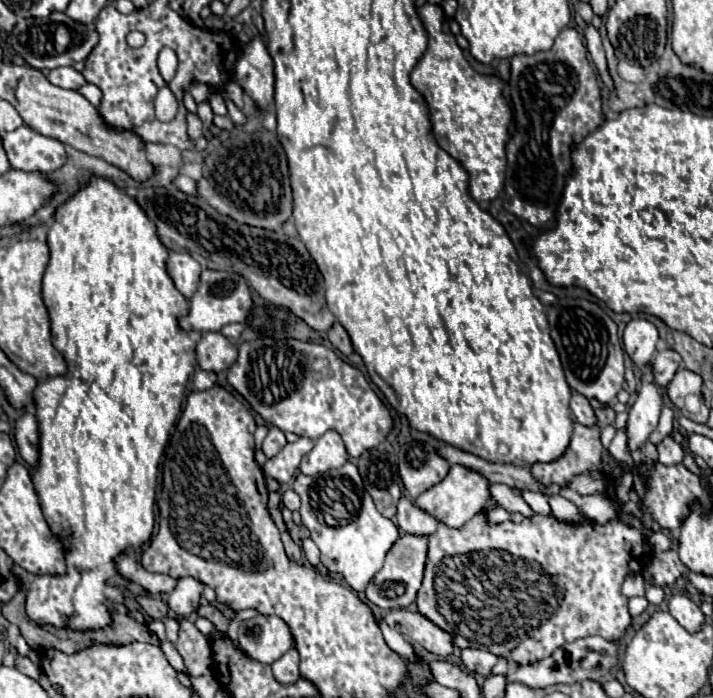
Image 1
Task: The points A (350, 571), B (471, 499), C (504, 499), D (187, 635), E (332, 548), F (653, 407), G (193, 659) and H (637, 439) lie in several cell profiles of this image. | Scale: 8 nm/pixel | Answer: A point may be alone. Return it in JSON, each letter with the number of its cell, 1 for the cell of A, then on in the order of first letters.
{"A":1,"B":2,"C":3,"D":4,"E":1,"F":5,"G":4,"H":5}

